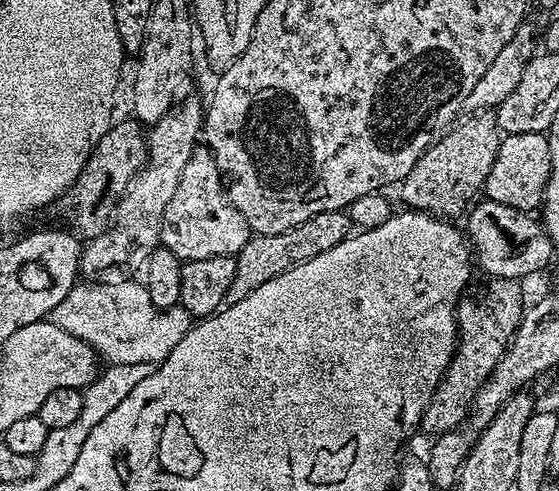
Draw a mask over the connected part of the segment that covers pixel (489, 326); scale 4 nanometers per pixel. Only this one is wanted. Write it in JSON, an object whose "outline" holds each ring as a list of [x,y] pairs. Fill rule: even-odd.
{"outline":[[[490,278],[479,288],[471,287],[459,299],[458,339],[454,358],[442,375],[438,389],[432,394],[430,405],[422,414],[421,431],[426,431],[430,438],[443,436],[446,432],[456,430],[466,419],[470,404],[476,398],[480,386],[484,384],[496,362],[506,352],[506,345],[516,334],[522,321],[524,303],[522,304],[522,284],[516,280]]]}

